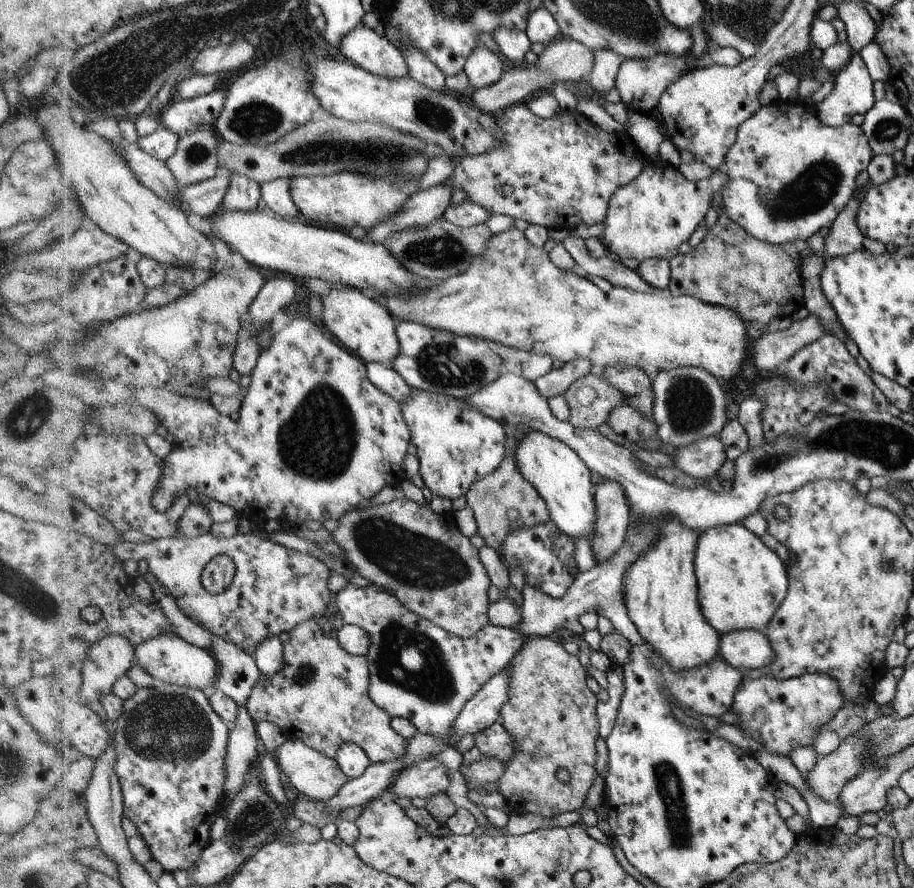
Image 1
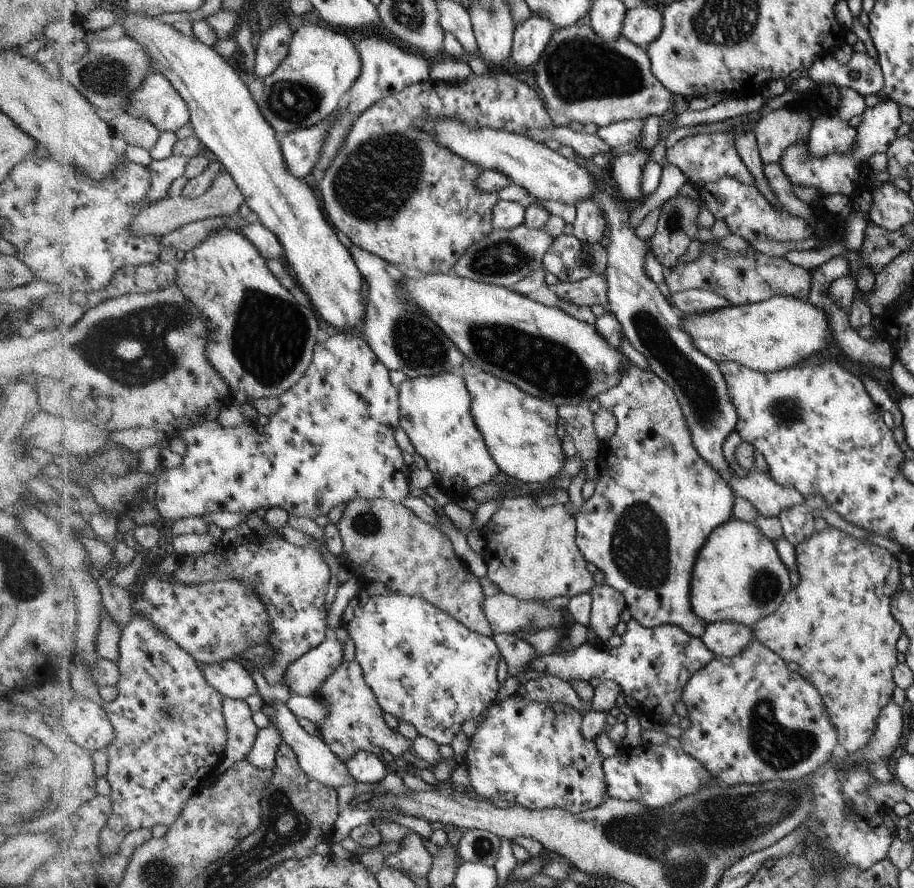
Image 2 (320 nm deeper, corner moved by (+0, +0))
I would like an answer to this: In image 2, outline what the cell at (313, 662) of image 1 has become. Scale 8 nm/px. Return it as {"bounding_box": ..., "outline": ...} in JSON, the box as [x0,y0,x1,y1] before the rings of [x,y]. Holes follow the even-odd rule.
{"bounding_box":[318,662,412,763],"outline":[[[342,662],[341,666],[327,679],[319,697],[326,703],[329,718],[318,726],[319,736],[346,763],[360,750],[381,755],[382,750],[388,750],[398,761],[398,756],[406,750],[411,750],[412,740],[397,730],[390,729],[384,721],[382,707],[378,703],[375,691],[368,686],[364,678],[363,667],[359,662]]]}

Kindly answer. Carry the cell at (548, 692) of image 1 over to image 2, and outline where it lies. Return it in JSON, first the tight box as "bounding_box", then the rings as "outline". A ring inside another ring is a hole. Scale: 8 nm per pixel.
{"bounding_box":[493,633,538,676],"outline":[[[493,633],[502,656],[508,665],[508,676],[519,675],[524,670],[530,670],[531,660],[538,657],[530,643],[519,639],[514,634]]]}

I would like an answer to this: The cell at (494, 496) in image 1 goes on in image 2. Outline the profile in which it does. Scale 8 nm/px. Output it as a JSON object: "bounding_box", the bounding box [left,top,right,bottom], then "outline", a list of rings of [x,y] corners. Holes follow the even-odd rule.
{"bounding_box":[482,495,596,601],"outline":[[[531,495],[529,496],[513,496],[511,499],[502,500],[502,505],[500,509],[496,511],[489,519],[486,528],[482,531],[483,536],[486,539],[486,555],[485,564],[487,565],[487,577],[496,583],[499,590],[509,594],[510,596],[516,597],[521,601],[530,601],[531,599],[540,598],[542,600],[548,600],[554,598],[555,596],[568,596],[571,598],[577,594],[590,593],[591,590],[596,586],[594,583],[593,574],[588,571],[586,567],[587,560],[582,556],[580,549],[577,547],[576,542],[576,521],[575,517],[570,515],[566,506],[564,505],[554,505],[545,509],[539,507]]]}

